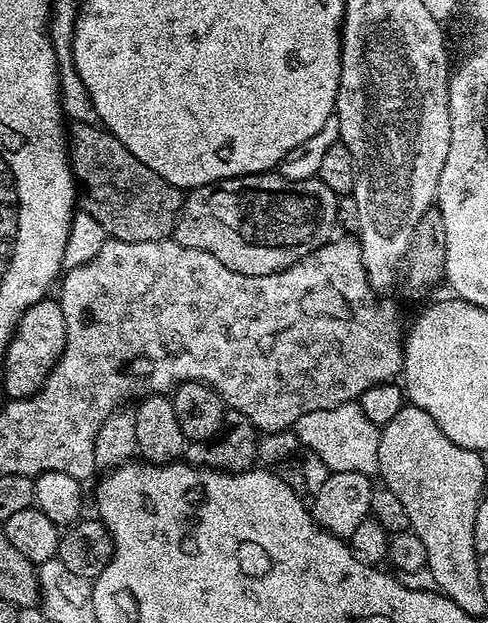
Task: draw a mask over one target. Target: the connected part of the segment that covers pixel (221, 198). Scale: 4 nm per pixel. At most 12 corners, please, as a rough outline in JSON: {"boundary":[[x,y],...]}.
{"boundary":[[226,177],[184,196],[173,239],[241,275],[332,240],[318,177]]}

